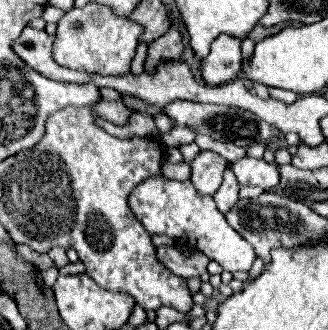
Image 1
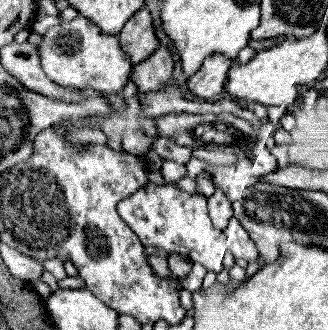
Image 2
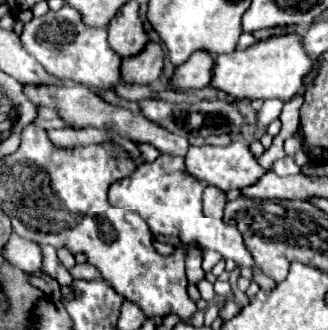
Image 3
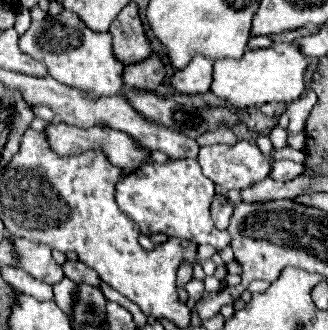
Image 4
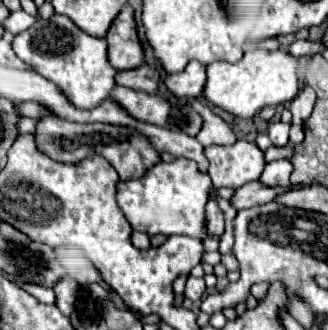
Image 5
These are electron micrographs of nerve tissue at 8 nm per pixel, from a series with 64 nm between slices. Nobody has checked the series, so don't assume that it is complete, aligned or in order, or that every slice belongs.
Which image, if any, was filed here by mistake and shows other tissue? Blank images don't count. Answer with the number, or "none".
none

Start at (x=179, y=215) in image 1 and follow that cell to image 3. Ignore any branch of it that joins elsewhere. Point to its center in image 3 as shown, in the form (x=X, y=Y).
(x=162, y=198)

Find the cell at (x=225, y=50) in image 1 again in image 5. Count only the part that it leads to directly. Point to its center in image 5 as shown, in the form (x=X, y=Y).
(x=189, y=84)

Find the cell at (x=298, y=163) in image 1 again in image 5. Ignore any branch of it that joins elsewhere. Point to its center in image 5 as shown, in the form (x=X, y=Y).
(x=276, y=173)

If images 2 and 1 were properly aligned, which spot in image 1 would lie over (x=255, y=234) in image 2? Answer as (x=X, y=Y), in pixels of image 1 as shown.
(x=252, y=246)

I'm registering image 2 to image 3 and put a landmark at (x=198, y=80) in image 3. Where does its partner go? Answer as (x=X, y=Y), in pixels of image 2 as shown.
(x=203, y=93)

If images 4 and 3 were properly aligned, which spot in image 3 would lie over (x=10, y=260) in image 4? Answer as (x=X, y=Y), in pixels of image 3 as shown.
(x=18, y=261)

